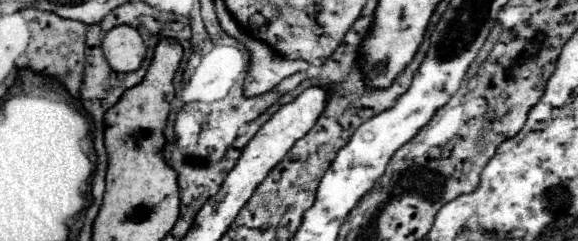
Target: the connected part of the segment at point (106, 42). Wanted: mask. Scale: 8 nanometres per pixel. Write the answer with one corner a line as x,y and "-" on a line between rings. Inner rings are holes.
127,24
105,32
101,48
109,66
113,66
117,72
133,72
145,58
145,44
139,32

